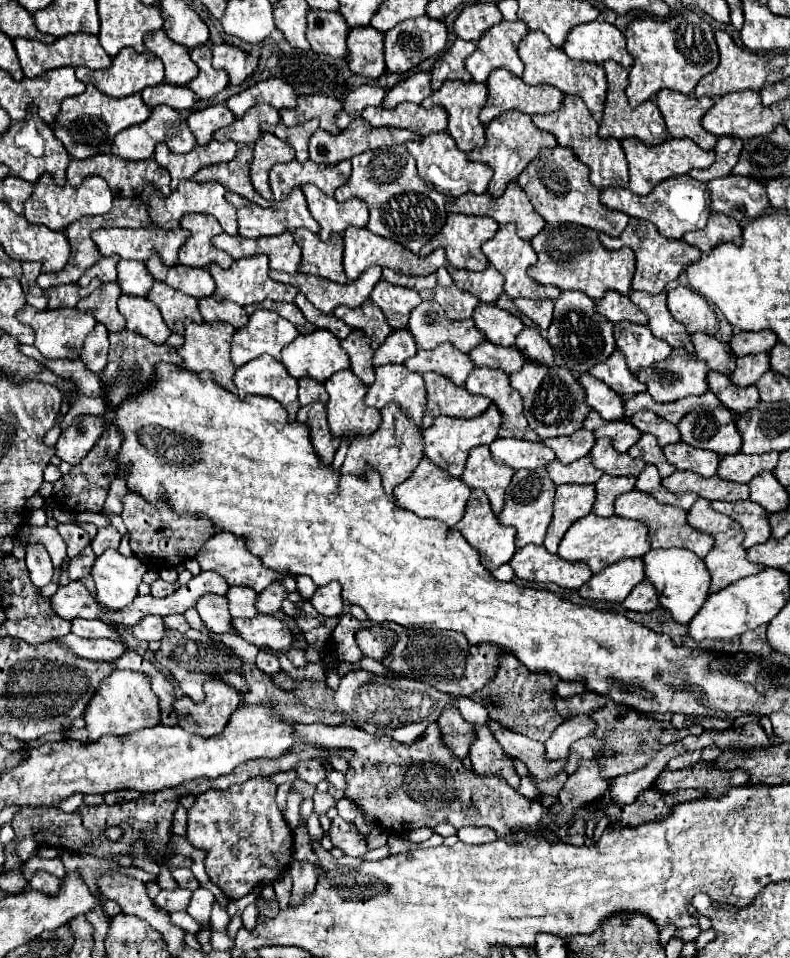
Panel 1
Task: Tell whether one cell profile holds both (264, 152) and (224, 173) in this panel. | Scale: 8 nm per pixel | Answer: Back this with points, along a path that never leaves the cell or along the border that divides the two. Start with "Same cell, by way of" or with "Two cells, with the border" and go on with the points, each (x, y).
Two cells, with the border (254, 144), (253, 158), (250, 164), (252, 186), (254, 186), (256, 192), (262, 198), (272, 202)

